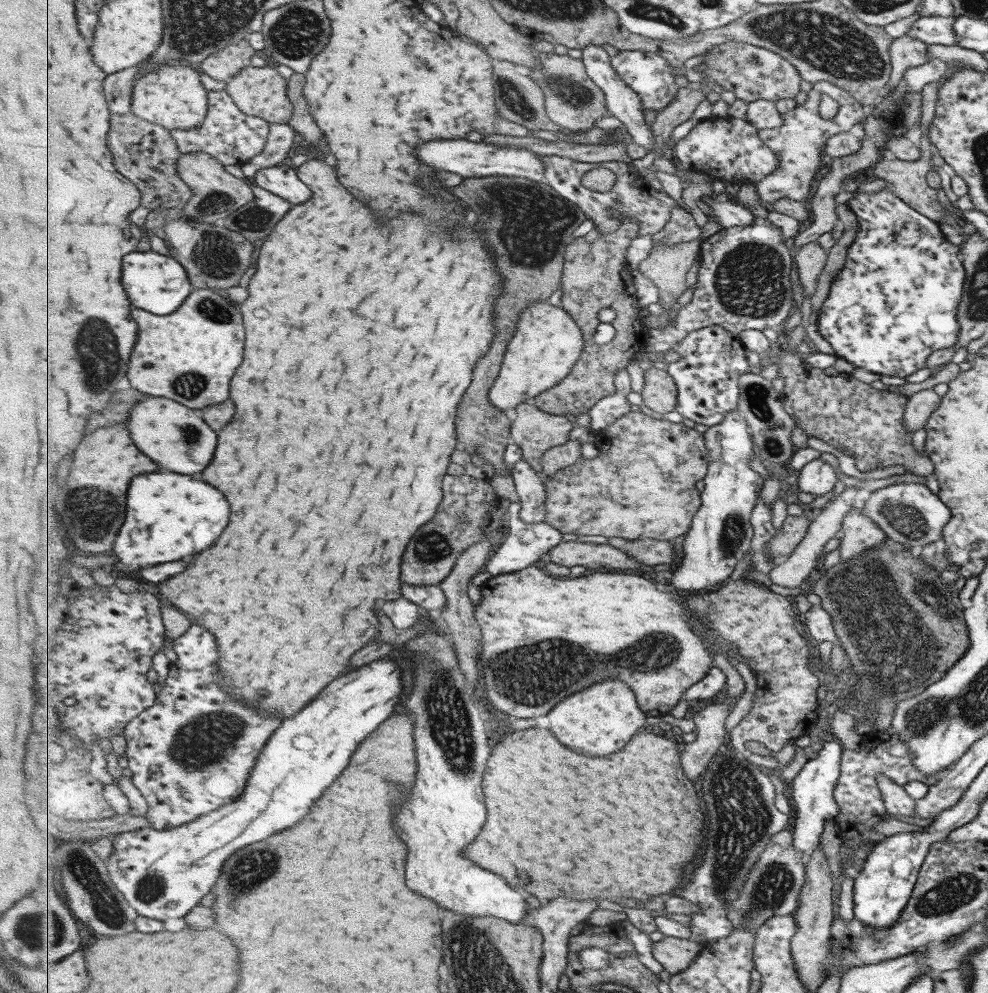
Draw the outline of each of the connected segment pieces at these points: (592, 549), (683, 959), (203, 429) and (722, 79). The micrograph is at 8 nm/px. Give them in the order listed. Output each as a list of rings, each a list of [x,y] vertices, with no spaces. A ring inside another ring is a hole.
[[[563,541],[549,551],[550,560],[563,566],[585,566],[591,570],[625,572],[641,570],[643,564],[631,558],[623,549],[605,544],[578,541]]]
[[[664,937],[652,944],[652,955],[672,975],[687,970],[700,956],[704,945],[693,940]]]
[[[151,396],[133,408],[127,424],[133,442],[137,442],[141,452],[145,452],[149,458],[155,458],[165,470],[177,474],[199,474],[211,464],[215,456],[217,432],[203,420],[200,412],[175,400]]]
[[[729,41],[708,53],[701,64],[705,66],[705,70],[695,73],[700,74],[703,81],[711,81],[729,92],[734,92],[739,100],[748,103],[761,99],[776,102],[781,98],[795,98],[801,92],[803,77],[799,70],[792,62],[769,49],[741,41]]]

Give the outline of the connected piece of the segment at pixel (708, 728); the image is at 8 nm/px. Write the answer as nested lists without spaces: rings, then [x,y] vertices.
[[[724,699],[707,705],[692,718],[696,739],[687,743],[681,753],[681,762],[689,780],[695,782],[702,776],[713,756],[728,746],[730,732],[727,731],[727,718],[731,716],[735,706],[735,700]]]

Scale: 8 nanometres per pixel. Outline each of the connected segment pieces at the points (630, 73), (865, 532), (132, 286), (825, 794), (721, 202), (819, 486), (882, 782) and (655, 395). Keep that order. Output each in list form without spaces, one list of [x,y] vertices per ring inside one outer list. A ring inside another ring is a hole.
[[[619,51],[612,57],[612,65],[627,86],[641,95],[645,109],[659,112],[677,97],[677,90],[680,90],[677,77],[672,72],[673,66],[663,56],[651,52]]]
[[[862,500],[851,506],[851,510],[843,516],[841,531],[843,536],[839,539],[839,554],[841,560],[849,560],[859,556],[865,548],[879,544],[885,534],[871,518],[863,516]]]
[[[133,252],[125,258],[125,290],[137,308],[155,312],[159,316],[173,314],[193,292],[188,272],[171,256],[161,256],[157,252]]]
[[[827,736],[815,747],[816,753],[805,762],[803,768],[792,781],[792,799],[795,804],[795,848],[808,856],[819,844],[819,836],[823,832],[825,820],[836,819],[839,808],[833,790],[836,788],[836,780],[841,772],[841,755],[844,750],[839,740]]]
[[[715,198],[708,201],[708,209],[710,214],[718,218],[718,222],[723,228],[731,228],[741,225],[749,225],[757,219],[754,208],[749,208],[743,204],[739,204],[736,201]]]
[[[815,459],[807,462],[800,470],[798,486],[803,492],[821,496],[833,488],[835,480],[835,470],[827,462]]]
[[[877,774],[875,776],[881,800],[886,810],[886,816],[905,816],[905,818],[913,818],[915,816],[914,800],[909,797],[903,787],[897,786],[891,782],[887,776]]]
[[[652,367],[645,372],[645,386],[641,392],[644,405],[664,415],[678,406],[678,386],[666,368]]]

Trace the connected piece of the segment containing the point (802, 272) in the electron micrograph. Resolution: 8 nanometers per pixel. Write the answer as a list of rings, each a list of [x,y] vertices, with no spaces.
[[[816,241],[808,242],[797,252],[797,270],[799,285],[801,286],[801,297],[809,297],[816,287],[816,278],[822,268],[827,264],[827,251],[819,247]]]

